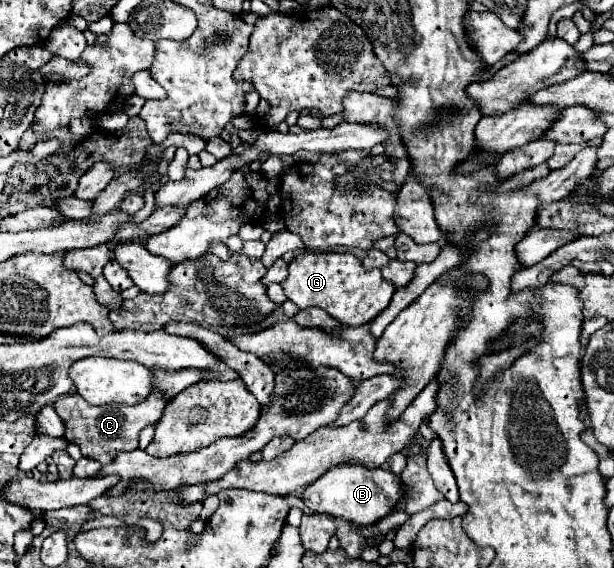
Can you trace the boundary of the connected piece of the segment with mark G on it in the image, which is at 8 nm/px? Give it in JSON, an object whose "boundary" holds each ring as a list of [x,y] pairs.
{"boundary":[[[303,253],[289,263],[289,277],[281,281],[287,299],[299,309],[321,307],[345,327],[373,321],[391,301],[395,285],[385,281],[379,269],[367,271],[351,253]]]}

